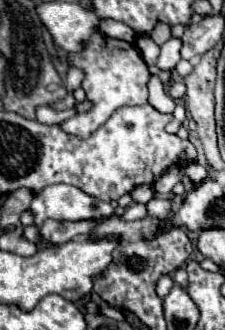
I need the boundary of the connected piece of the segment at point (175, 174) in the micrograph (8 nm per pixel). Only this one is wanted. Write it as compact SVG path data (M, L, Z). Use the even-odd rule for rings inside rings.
M173 167L171 171L165 171L165 175L155 183L157 189L163 189L165 193L169 193L173 189L175 183L179 183L183 177L183 169L181 167Z

